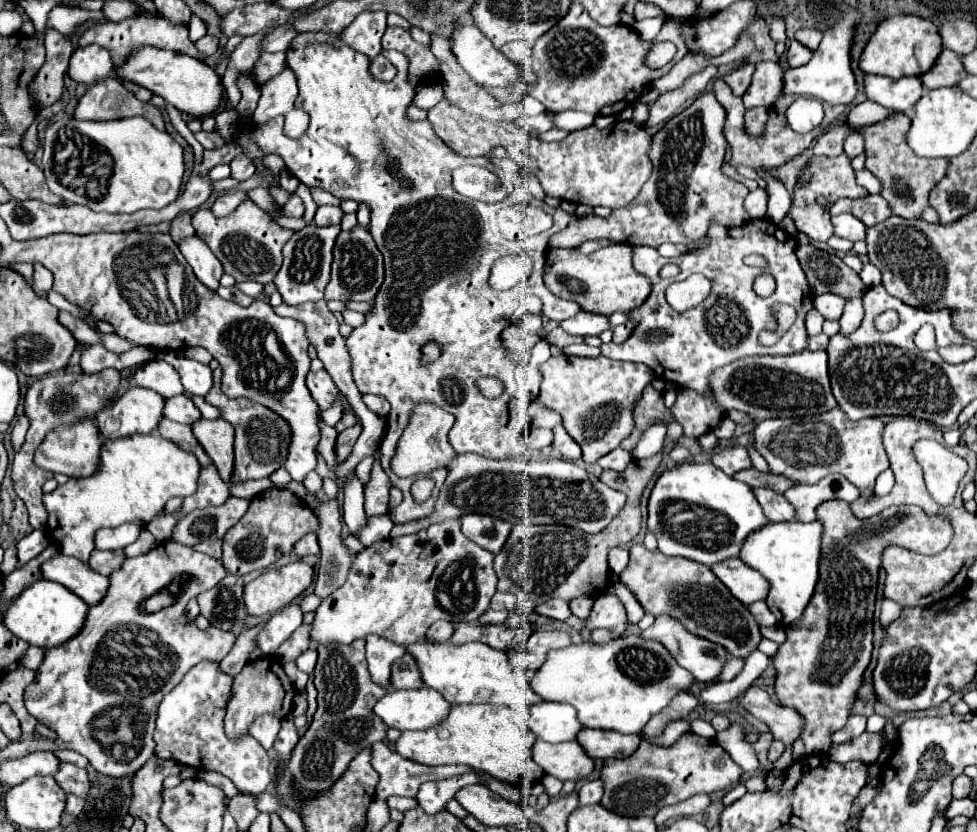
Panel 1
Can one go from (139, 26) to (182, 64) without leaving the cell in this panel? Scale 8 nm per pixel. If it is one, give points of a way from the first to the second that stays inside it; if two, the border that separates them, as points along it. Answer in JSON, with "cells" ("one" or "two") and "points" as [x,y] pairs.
{"cells":"two","points":[[116,67],[123,64],[131,56],[131,52],[143,47],[177,51],[178,53],[185,53],[202,60]]}

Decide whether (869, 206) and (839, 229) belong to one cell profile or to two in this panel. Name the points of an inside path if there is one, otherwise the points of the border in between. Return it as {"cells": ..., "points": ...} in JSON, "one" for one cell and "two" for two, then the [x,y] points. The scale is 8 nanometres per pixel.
{"cells":"two","points":[[831,217],[837,217],[842,215],[842,213],[852,213],[854,217],[863,221],[867,228]]}

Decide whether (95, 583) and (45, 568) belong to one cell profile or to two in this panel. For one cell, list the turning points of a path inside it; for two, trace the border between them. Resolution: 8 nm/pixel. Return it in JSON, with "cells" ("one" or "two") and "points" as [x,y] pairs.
{"cells":"one","points":[[86,578]]}

